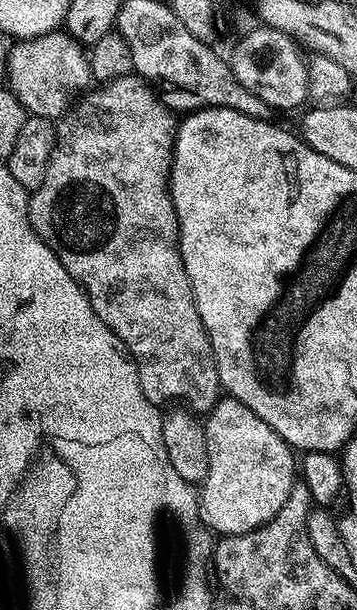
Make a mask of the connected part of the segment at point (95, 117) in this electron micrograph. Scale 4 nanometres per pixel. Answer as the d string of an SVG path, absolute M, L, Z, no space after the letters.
M136 74L124 76L98 88L101 88L98 92L90 91L84 97L85 105L82 106L81 113L78 114L77 121L73 124L73 129L66 136L64 133L60 137L53 157L49 159L45 181L29 197L29 221L33 229L41 235L41 241L56 254L59 262L63 262L67 274L71 274L71 278L75 278L78 284L85 289L95 314L99 314L102 322L125 343L125 348L135 361L135 371L139 374L141 390L147 394L150 405L182 404L180 407L190 413L209 414L222 399L223 389L217 373L217 363L213 357L213 347L207 330L203 326L203 318L199 318L193 287L187 270L183 266L179 222L175 214L173 199L169 193L169 171L173 168L173 143L177 141L178 117L171 111L170 105Z

